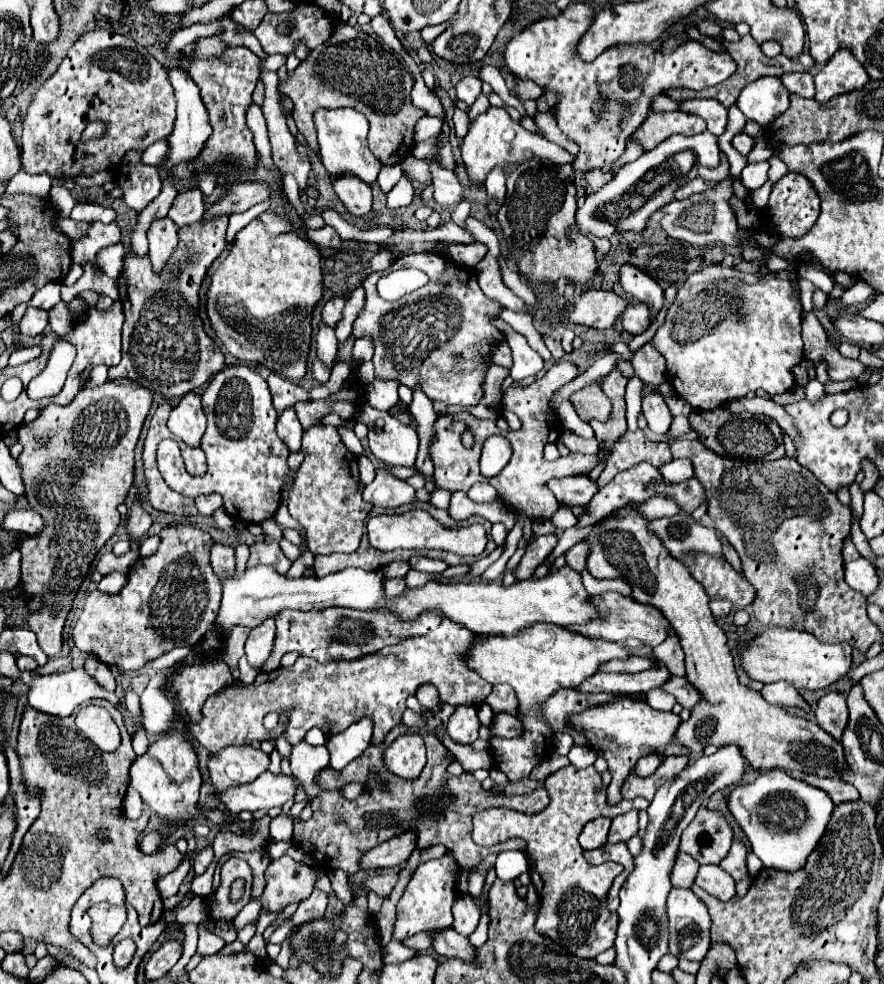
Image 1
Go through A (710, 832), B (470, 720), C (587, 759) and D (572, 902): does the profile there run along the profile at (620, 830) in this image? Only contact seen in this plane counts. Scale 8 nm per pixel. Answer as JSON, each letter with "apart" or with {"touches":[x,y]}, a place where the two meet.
{"A":"apart","B":"apart","C":"apart","D":{"touches":[625,812]}}

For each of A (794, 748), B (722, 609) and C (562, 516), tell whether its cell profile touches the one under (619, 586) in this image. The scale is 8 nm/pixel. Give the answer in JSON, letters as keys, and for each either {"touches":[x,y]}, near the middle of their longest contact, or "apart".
{"A":{"touches":[611,579]},"B":"apart","C":"apart"}

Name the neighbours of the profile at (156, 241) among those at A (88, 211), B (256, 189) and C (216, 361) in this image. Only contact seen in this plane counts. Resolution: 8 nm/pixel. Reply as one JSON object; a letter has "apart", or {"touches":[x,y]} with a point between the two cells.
{"A":"apart","B":"apart","C":{"touches":[168,260]}}

